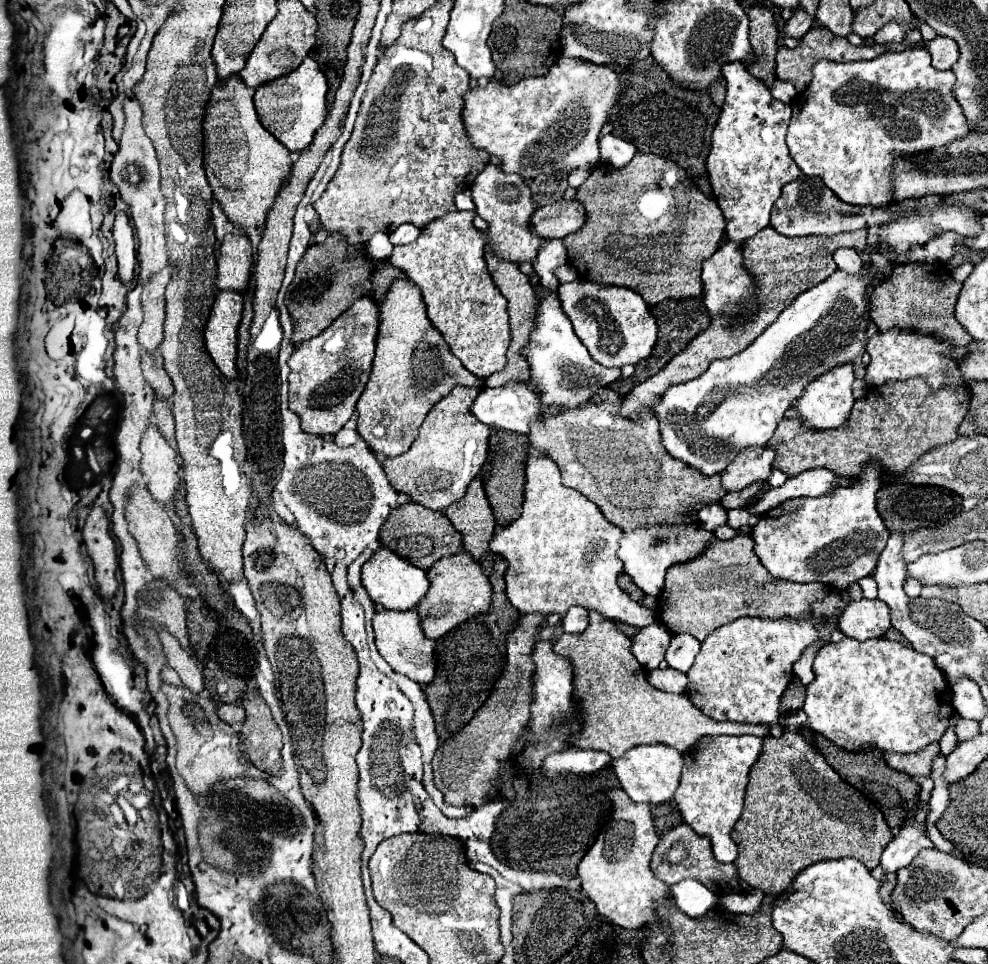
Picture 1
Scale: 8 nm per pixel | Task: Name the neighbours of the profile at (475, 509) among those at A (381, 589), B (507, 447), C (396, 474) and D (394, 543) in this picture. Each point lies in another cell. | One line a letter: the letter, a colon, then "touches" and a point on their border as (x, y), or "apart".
A: apart
B: touches (487, 499)
C: touches (463, 494)
D: touches (455, 529)

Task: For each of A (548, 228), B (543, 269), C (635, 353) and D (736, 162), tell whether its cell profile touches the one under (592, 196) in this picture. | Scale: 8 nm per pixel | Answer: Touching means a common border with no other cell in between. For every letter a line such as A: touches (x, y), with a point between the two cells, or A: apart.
A: touches (585, 218)
B: touches (565, 249)
C: touches (617, 285)
D: touches (722, 214)

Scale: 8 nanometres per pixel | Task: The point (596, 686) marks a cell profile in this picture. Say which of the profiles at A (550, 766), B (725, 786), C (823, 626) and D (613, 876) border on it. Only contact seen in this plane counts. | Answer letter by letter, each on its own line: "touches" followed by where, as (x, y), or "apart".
A: touches (594, 749)
B: touches (723, 734)
C: touches (720, 720)
D: apart

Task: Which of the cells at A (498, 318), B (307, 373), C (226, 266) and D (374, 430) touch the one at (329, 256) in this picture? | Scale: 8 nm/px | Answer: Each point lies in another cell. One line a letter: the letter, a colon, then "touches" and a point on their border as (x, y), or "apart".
A: touches (397, 267)
B: touches (337, 317)
C: apart
D: touches (389, 289)

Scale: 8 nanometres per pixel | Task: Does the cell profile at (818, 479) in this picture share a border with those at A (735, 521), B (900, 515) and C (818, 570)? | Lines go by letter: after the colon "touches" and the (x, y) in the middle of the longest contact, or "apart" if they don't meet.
A: touches (753, 511)
B: apart
C: touches (798, 497)

